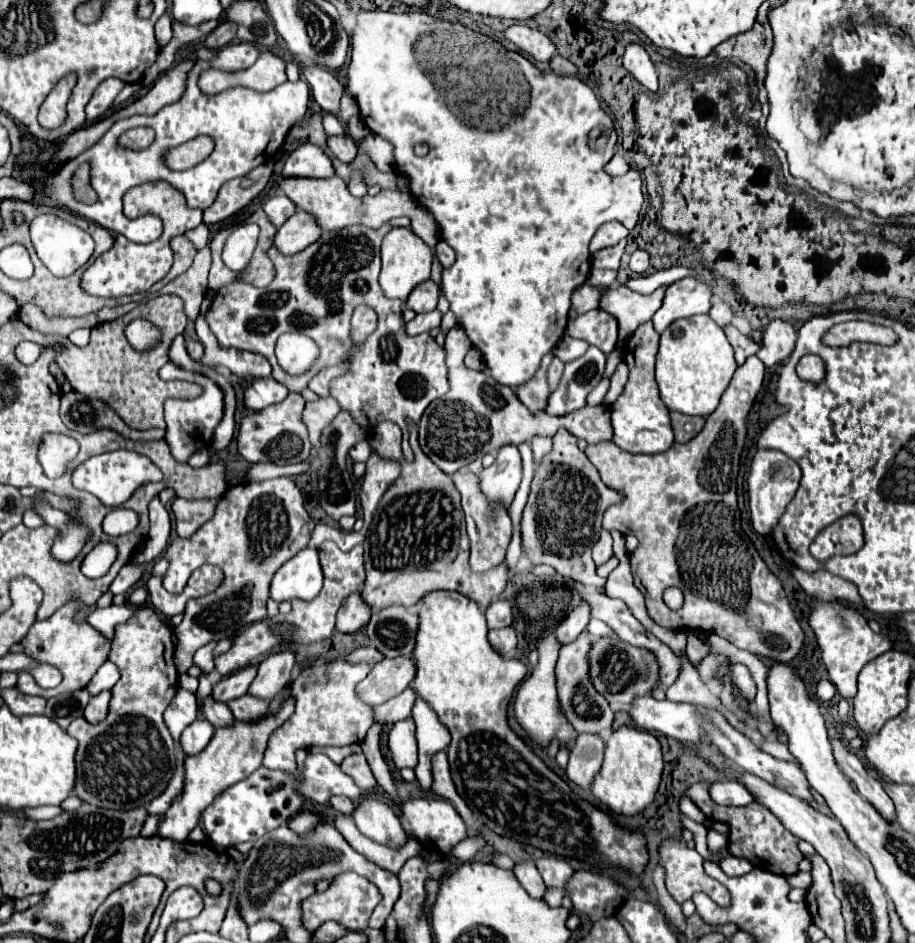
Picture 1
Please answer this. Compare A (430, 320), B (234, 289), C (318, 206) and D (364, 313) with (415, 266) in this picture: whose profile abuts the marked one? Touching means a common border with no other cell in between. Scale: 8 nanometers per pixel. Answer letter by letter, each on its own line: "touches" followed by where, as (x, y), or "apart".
A: apart
B: touches (380, 270)
C: touches (421, 238)
D: apart

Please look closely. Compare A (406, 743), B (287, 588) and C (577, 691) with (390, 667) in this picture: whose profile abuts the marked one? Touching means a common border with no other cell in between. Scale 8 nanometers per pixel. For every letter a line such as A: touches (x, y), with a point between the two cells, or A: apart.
A: apart
B: apart
C: apart

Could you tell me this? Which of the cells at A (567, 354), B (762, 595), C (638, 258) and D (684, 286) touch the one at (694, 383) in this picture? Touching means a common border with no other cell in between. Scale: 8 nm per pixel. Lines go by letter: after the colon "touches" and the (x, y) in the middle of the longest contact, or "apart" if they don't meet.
A: apart
B: touches (724, 392)
C: apart
D: touches (683, 317)

